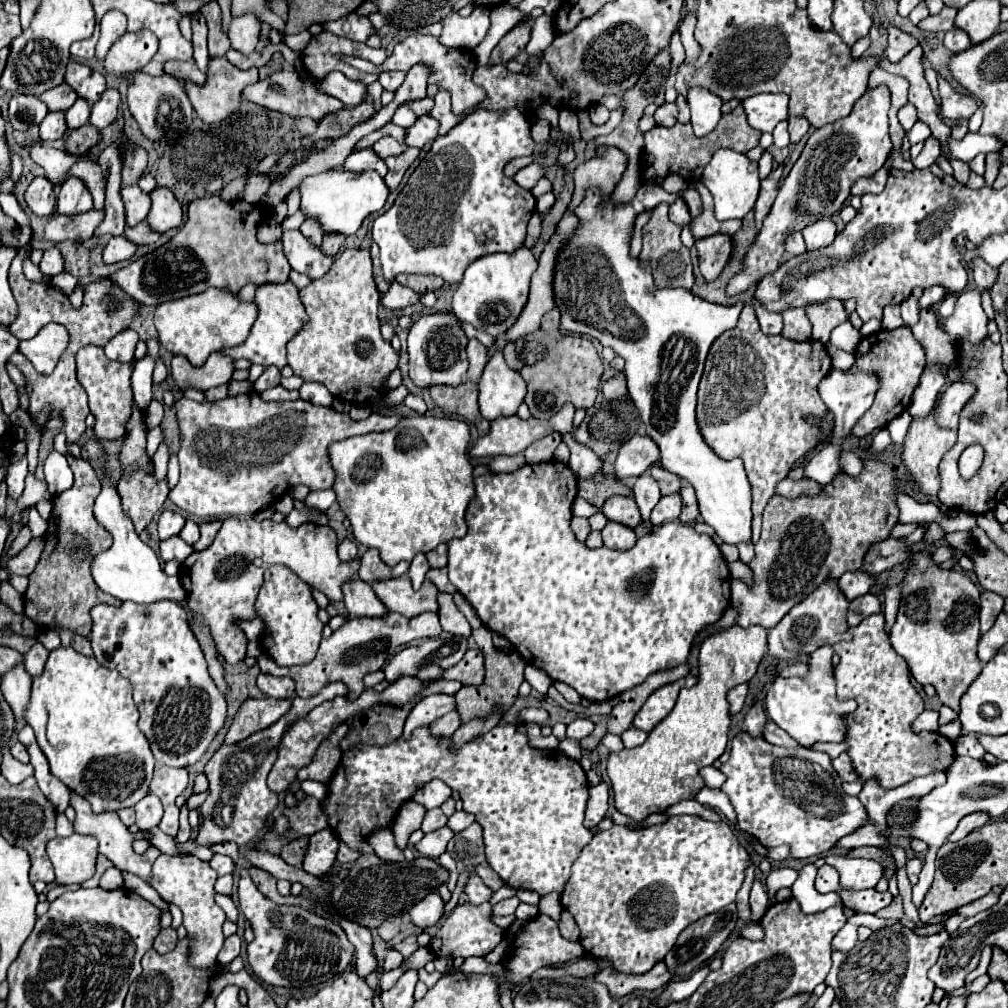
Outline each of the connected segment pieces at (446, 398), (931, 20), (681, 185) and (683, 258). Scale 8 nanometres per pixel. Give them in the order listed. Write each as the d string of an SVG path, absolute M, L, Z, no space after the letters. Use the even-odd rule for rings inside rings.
M463 382L459 386L431 386L429 390L433 396L433 402L445 414L461 416L473 422L481 434L491 430L491 422L479 414L479 404L477 404L479 390L475 382Z
M945 6L939 14L927 16L925 20L921 20L919 28L927 30L927 32L947 32L947 30L953 30L955 28L955 14L957 14L955 8Z
M671 173L663 180L662 187L669 193L676 193L688 188L688 183L677 173Z
M661 202L655 208L651 208L651 220L643 226L643 252L639 254L639 260L649 262L655 286L657 288L693 288L695 276L693 276L693 262L689 248L681 244L681 226L675 226L669 216L669 204Z

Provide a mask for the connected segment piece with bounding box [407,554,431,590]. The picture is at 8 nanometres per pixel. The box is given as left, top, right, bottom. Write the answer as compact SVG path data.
M417 554L415 558L413 558L413 562L411 562L411 568L409 568L409 578L411 578L411 582L413 582L413 588L415 590L419 590L419 586L423 584L423 580L425 580L425 576L427 576L427 570L429 570L431 566L429 566L429 562L427 562L427 558L425 558L425 554Z

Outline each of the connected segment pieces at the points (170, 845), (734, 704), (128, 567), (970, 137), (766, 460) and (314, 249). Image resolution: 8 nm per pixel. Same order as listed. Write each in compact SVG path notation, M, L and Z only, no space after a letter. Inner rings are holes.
M158 827L147 830L146 833L148 836L145 839L149 840L153 846L161 850L161 853L171 854L171 856L187 856L187 852L181 852L176 847L174 838L161 832Z
M739 684L739 686L735 686L733 690L729 690L731 714L741 712L741 708L743 708L743 704L745 704L745 698L747 698L747 692L749 692L749 686L747 686L747 684Z
M85 438L83 440L83 448L89 452L91 460L97 462L99 470L101 470L101 492L95 498L95 518L111 532L113 536L113 546L95 556L91 572L93 578L97 582L97 586L105 592L111 594L117 600L131 600L135 604L151 604L151 602L161 602L161 600L171 600L171 602L183 602L185 590L179 582L177 576L167 576L159 564L157 554L139 538L139 534L135 532L135 526L131 526L131 520L127 518L127 514L123 514L121 508L121 500L119 500L119 492L117 492L117 484L111 480L109 476L109 454L105 450L105 446L95 438Z
M969 132L961 142L949 140L949 152L953 158L959 158L963 162L971 162L977 154L989 154L1003 148L1003 140L995 136L983 136L979 132Z
M745 304L739 322L733 330L723 332L711 346L703 378L699 384L697 398L697 424L707 446L723 460L741 458L753 486L753 542L761 532L761 516L767 502L775 496L777 482L789 476L793 464L803 458L809 450L817 448L821 442L823 422L827 418L827 406L819 396L819 382L831 370L831 358L821 342L805 340L793 342L783 336L767 336L759 330L755 308ZM813 416L817 422L809 424L807 418Z
M299 230L283 232L283 246L291 268L301 274L307 274L309 278L321 278L333 264L333 256L323 254L323 250Z

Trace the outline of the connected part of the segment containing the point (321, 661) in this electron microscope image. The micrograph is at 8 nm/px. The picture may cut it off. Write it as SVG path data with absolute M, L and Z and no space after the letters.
M391 612L387 618L351 618L345 622L339 630L335 630L329 638L323 638L317 650L317 656L313 662L305 666L291 666L291 668L281 668L277 662L263 652L257 660L261 666L263 674L271 676L289 676L295 682L295 692L301 698L313 698L323 690L323 686L331 682L343 682L349 692L347 700L359 698L359 694L365 690L363 678L371 672L377 672L383 668L383 664L395 654L399 646L409 644L411 640L423 640L423 638L437 638L443 632L439 616L435 612L423 612L415 618L405 618L401 614Z

